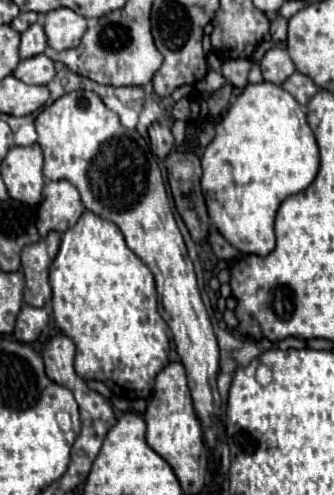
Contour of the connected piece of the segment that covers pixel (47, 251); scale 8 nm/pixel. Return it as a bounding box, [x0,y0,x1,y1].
[21,231,60,308]

